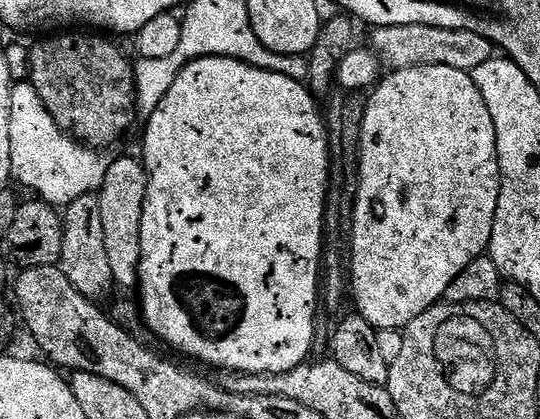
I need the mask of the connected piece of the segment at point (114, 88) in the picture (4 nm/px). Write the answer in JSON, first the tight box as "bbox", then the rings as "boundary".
{"bbox":[27,31,138,151],"boundary":[[[72,31],[61,32],[64,33],[61,37],[48,37],[33,47],[28,57],[27,80],[60,130],[82,145],[104,151],[107,145],[122,140],[131,131],[132,124],[138,121],[134,65],[131,60],[128,62],[127,55],[114,42],[107,41],[112,40],[107,36],[91,37],[88,31],[68,32]]]}

